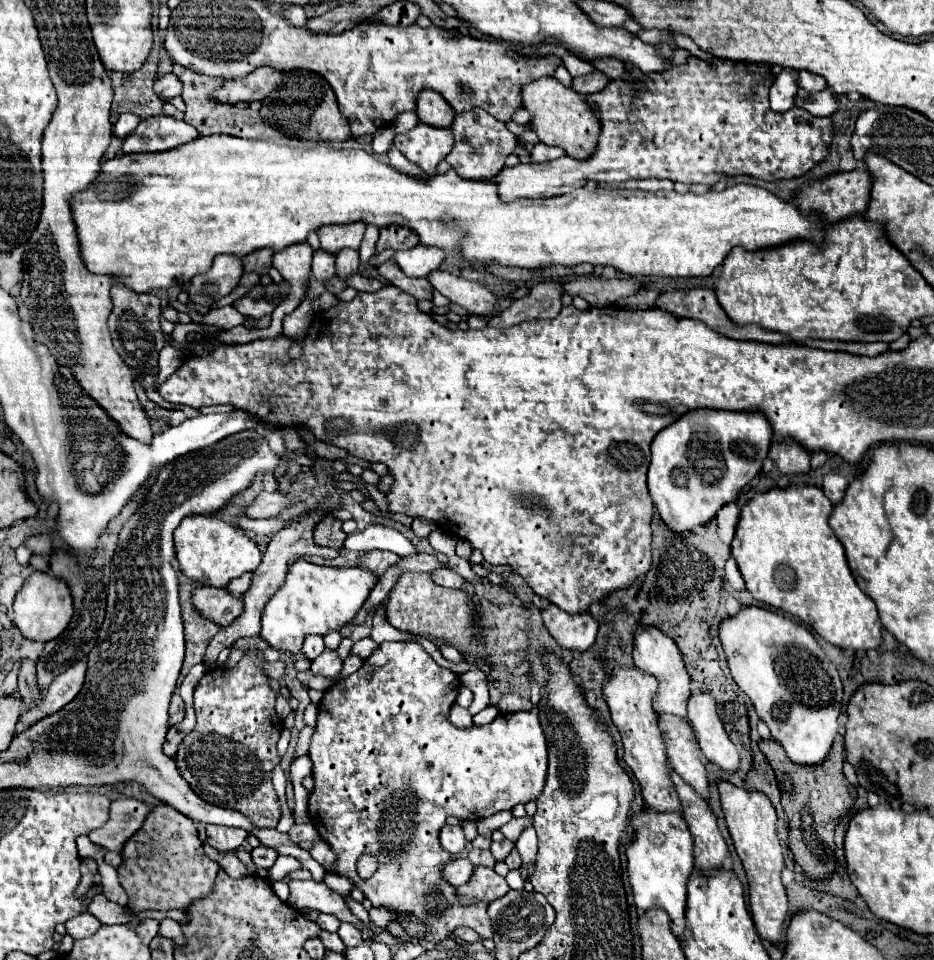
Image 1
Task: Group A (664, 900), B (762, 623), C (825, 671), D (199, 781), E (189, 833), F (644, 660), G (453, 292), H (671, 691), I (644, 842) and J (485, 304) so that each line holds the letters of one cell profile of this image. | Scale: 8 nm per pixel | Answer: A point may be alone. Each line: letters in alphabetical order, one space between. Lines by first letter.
A I
B C
D
E
F H
G J

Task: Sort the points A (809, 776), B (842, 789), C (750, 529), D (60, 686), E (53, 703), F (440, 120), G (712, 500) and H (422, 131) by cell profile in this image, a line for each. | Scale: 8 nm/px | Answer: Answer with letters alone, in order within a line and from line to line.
A B
C
D E
F
G
H

